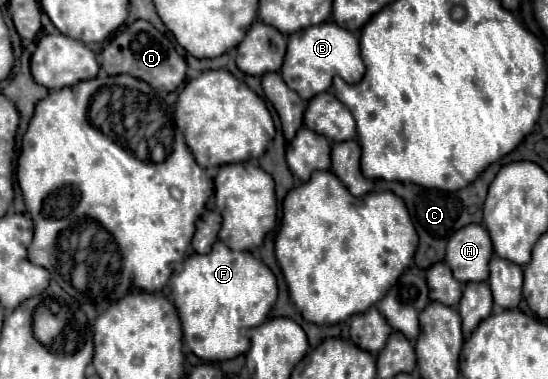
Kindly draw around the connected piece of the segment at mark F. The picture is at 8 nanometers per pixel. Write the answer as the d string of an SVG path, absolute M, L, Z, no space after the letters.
M216 241L208 255L190 255L180 271L172 275L172 299L178 309L184 343L194 355L208 361L234 359L248 351L248 331L264 323L276 303L276 277L252 253L232 251L222 241Z

